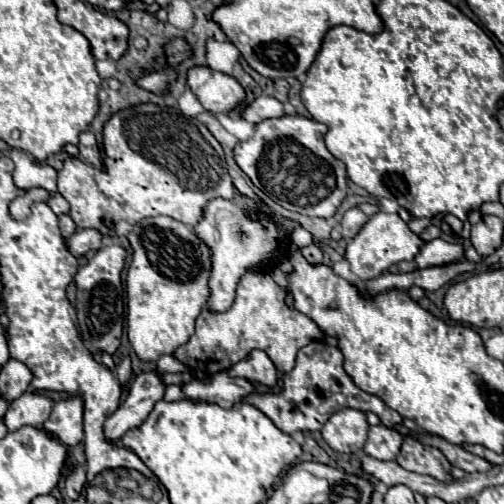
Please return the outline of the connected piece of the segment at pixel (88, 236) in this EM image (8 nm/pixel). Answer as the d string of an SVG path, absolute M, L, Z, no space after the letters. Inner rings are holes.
M77 230L69 240L67 240L67 250L75 256L81 258L89 250L99 250L103 236L97 230Z

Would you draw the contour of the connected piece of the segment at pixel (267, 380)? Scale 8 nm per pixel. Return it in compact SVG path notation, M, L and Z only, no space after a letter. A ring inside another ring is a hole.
M253 350L245 360L237 362L231 370L231 376L241 376L247 378L249 382L259 382L265 386L275 386L277 384L277 368L271 362L271 358L267 358L267 354L263 354L261 350Z

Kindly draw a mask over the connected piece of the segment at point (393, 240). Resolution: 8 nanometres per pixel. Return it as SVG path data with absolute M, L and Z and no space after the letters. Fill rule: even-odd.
M379 210L377 214L369 216L367 224L359 230L359 234L347 244L347 252L345 252L345 258L349 260L351 264L351 272L367 282L383 272L387 272L393 264L399 264L403 260L411 260L419 254L419 248L423 246L425 242L421 240L419 234L415 234L407 222L401 220L399 214L387 214L383 210Z

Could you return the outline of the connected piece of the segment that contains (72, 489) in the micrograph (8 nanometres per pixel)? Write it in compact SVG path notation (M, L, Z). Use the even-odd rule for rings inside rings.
M75 466L73 472L65 480L65 494L71 500L77 500L81 496L81 490L85 486L85 470L81 466Z

